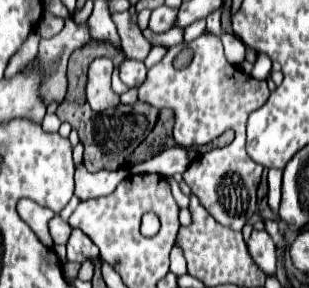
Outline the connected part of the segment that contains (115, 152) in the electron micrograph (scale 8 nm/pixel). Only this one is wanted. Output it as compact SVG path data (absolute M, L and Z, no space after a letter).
M90 41L84 47L76 49L70 55L68 61L68 93L64 97L64 101L60 103L56 115L60 117L60 121L66 121L72 125L72 129L78 131L80 141L84 143L84 165L88 171L102 171L102 169L120 169L128 155L146 139L146 135L154 129L156 121L158 121L158 109L152 105L146 105L142 101L136 101L134 105L118 105L114 109L108 109L104 113L94 113L86 101L86 91L84 91L84 83L86 83L86 71L88 65L96 59L96 57L108 57L114 63L120 63L124 59L124 53L120 49L116 49L112 43L108 41Z

